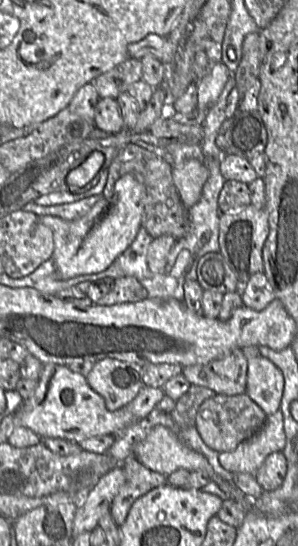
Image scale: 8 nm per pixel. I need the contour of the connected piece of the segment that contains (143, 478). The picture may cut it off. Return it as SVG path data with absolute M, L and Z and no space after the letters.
M135 455L128 457L122 466L125 482L114 498L110 513L115 523L121 527L134 502L150 490L167 484L167 476L145 467Z

